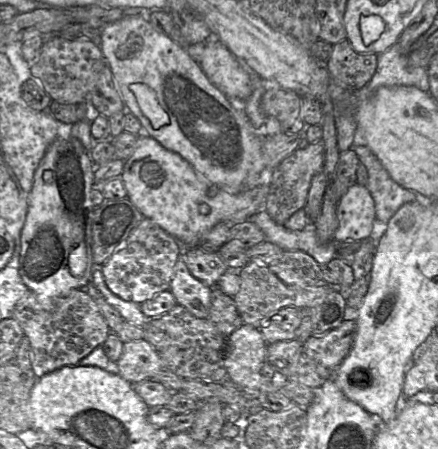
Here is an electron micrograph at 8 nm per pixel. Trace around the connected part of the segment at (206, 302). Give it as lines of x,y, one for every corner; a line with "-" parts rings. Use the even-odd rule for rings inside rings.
182,254
179,256
169,290
177,304
197,318
206,318
211,307
212,287
206,286
190,273

